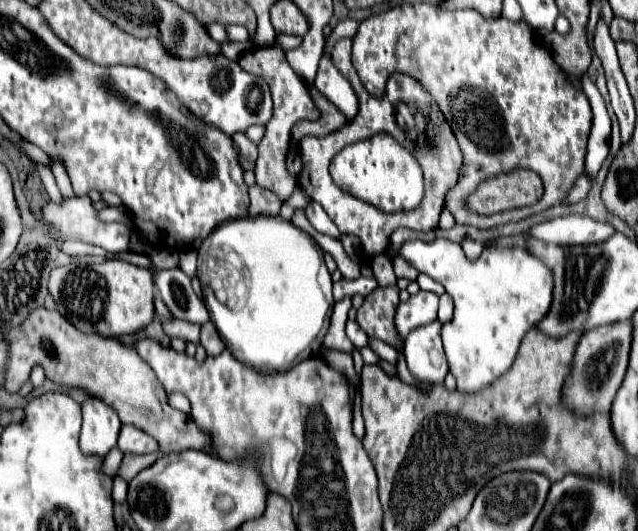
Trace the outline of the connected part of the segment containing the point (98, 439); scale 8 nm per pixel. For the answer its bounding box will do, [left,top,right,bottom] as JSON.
[79,398,121,458]

